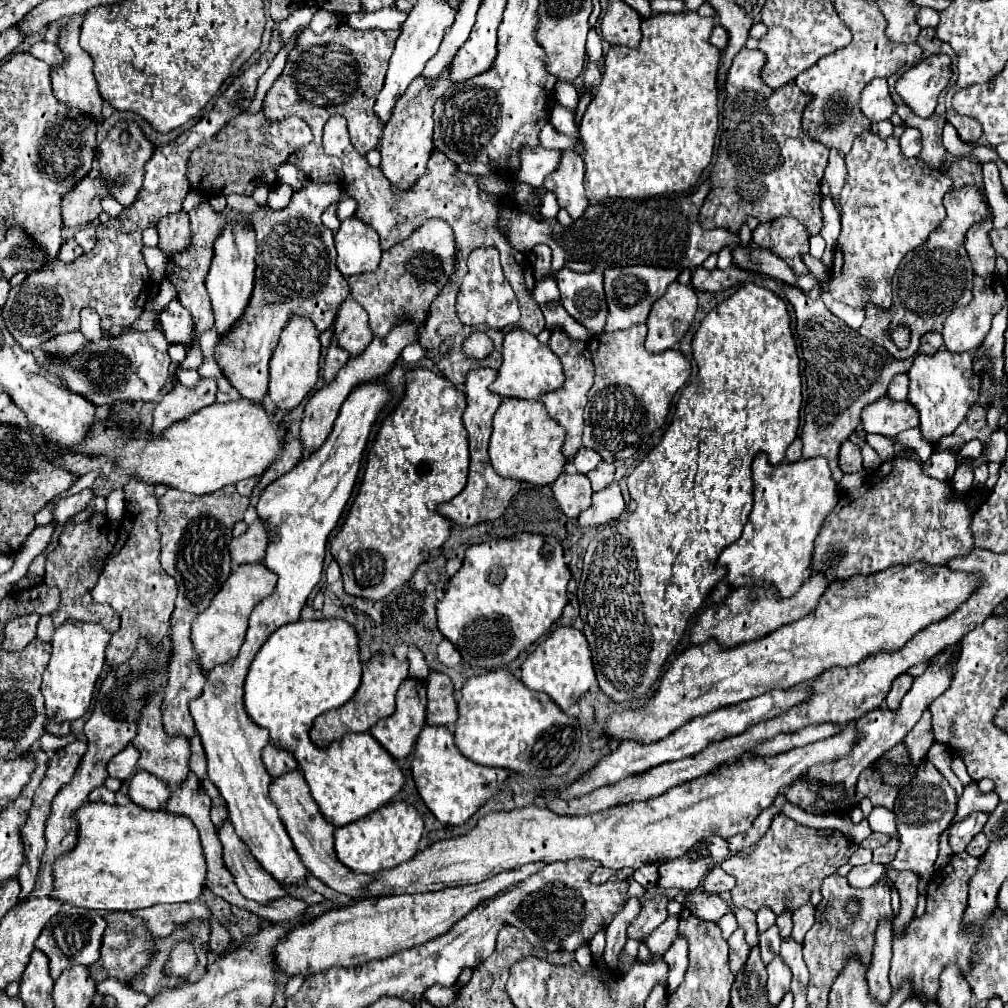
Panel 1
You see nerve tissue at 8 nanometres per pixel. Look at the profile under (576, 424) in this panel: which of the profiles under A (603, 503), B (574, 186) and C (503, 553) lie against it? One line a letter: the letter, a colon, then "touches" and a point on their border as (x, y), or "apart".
A: apart
B: apart
C: apart

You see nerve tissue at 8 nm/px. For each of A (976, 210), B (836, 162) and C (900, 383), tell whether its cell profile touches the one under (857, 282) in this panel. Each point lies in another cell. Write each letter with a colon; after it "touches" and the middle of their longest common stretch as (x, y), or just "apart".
A: touches (905, 255)
B: touches (842, 187)
C: apart

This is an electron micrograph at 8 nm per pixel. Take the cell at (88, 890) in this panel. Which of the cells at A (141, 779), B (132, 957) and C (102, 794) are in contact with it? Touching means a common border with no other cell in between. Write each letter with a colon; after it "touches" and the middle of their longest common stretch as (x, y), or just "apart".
A: touches (145, 807)
B: touches (117, 911)
C: touches (102, 801)

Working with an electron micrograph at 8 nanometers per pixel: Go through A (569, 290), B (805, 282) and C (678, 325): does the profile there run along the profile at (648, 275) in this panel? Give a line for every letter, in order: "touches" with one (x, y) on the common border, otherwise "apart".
A: touches (606, 300)
B: touches (643, 264)
C: touches (657, 299)

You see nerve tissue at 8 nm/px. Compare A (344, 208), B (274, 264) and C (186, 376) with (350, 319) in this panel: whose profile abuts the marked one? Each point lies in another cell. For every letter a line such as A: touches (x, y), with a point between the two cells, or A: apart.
A: apart
B: touches (338, 309)
C: apart

